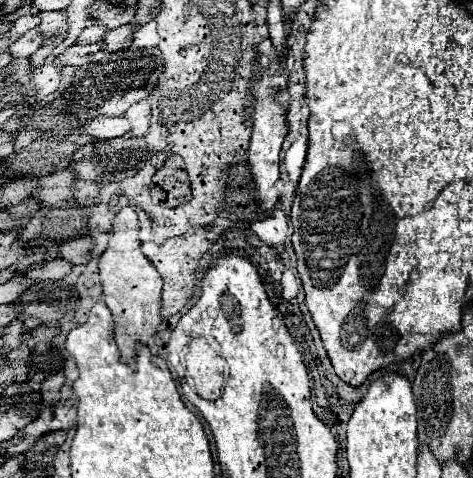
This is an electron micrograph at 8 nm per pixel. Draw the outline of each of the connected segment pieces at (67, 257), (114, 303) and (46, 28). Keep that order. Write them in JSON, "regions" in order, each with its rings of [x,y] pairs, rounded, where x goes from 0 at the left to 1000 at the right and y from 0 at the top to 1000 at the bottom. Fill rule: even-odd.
{"regions":[[[[154,496],[125,508],[125,533],[133,546],[150,546],[150,554],[171,554],[184,546],[192,517],[192,504],[180,504],[175,496]]],[[[264,429],[239,454],[239,479],[230,483],[230,513],[209,538],[209,579],[218,600],[218,630],[235,646],[243,676],[243,713],[260,751],[277,751],[290,713],[311,718],[336,688],[336,642],[340,642],[340,575],[323,550],[298,529],[298,504],[290,492],[290,446]]],[[[116,23],[116,27],[87,27],[87,48],[82,48],[82,69],[91,77],[108,77],[121,69],[137,69],[142,52],[137,52],[137,27],[133,23]]]]}

